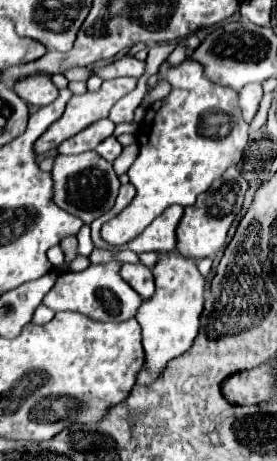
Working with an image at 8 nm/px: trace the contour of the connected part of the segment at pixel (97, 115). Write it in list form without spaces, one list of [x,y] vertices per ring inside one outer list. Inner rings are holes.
[[[119,77],[119,79],[103,81],[103,85],[101,85],[101,89],[99,89],[97,93],[87,91],[87,93],[83,93],[83,95],[73,95],[73,97],[69,99],[69,103],[67,103],[67,109],[65,109],[63,117],[61,117],[59,121],[55,121],[55,123],[37,139],[37,143],[33,145],[35,155],[47,153],[47,151],[51,151],[51,149],[57,149],[65,139],[73,137],[73,135],[79,133],[79,131],[83,131],[83,129],[89,127],[91,123],[95,123],[95,121],[99,121],[99,119],[105,119],[105,117],[109,115],[109,109],[111,109],[123,95],[131,93],[131,91],[135,89],[135,85],[137,85],[137,79],[133,79],[133,77]]]

